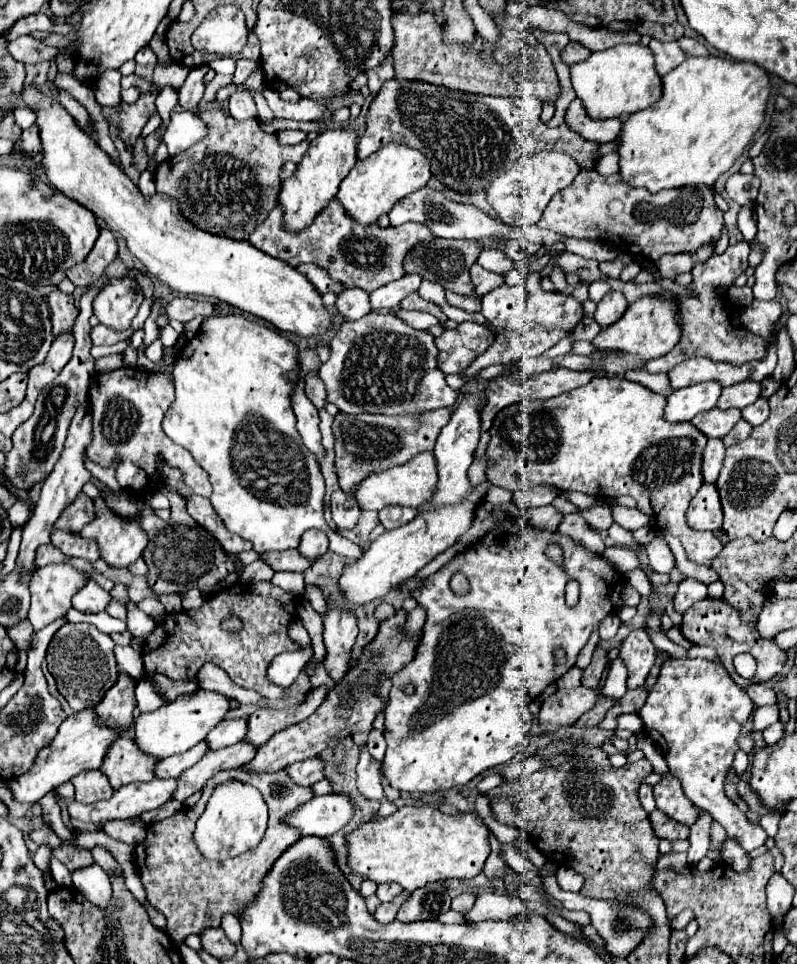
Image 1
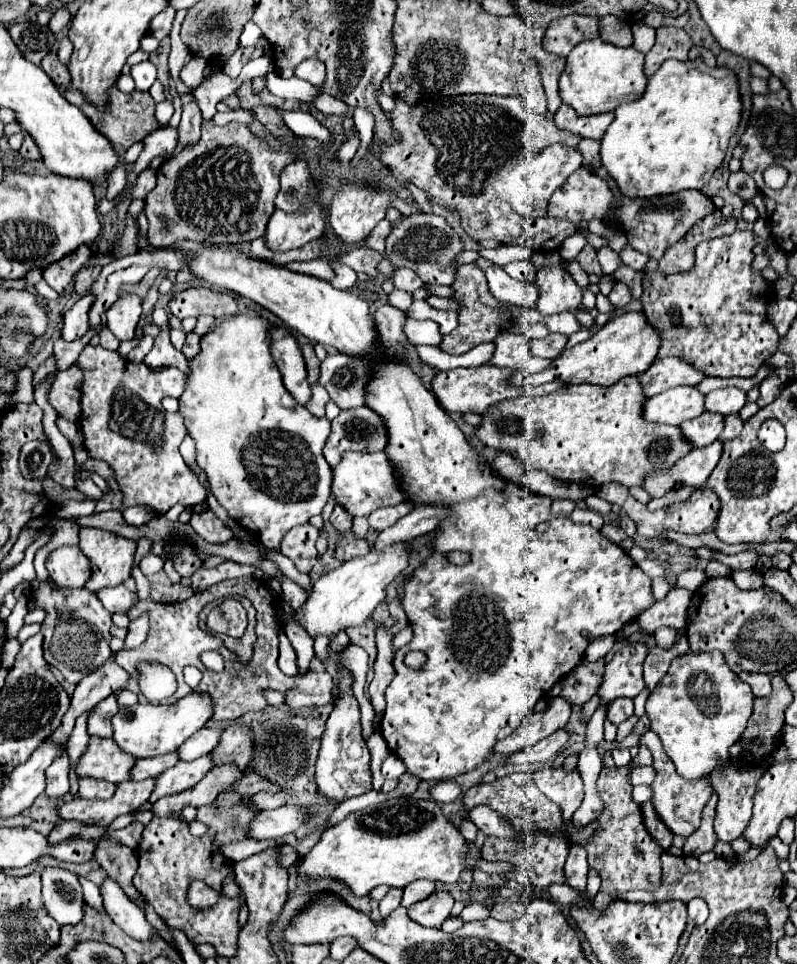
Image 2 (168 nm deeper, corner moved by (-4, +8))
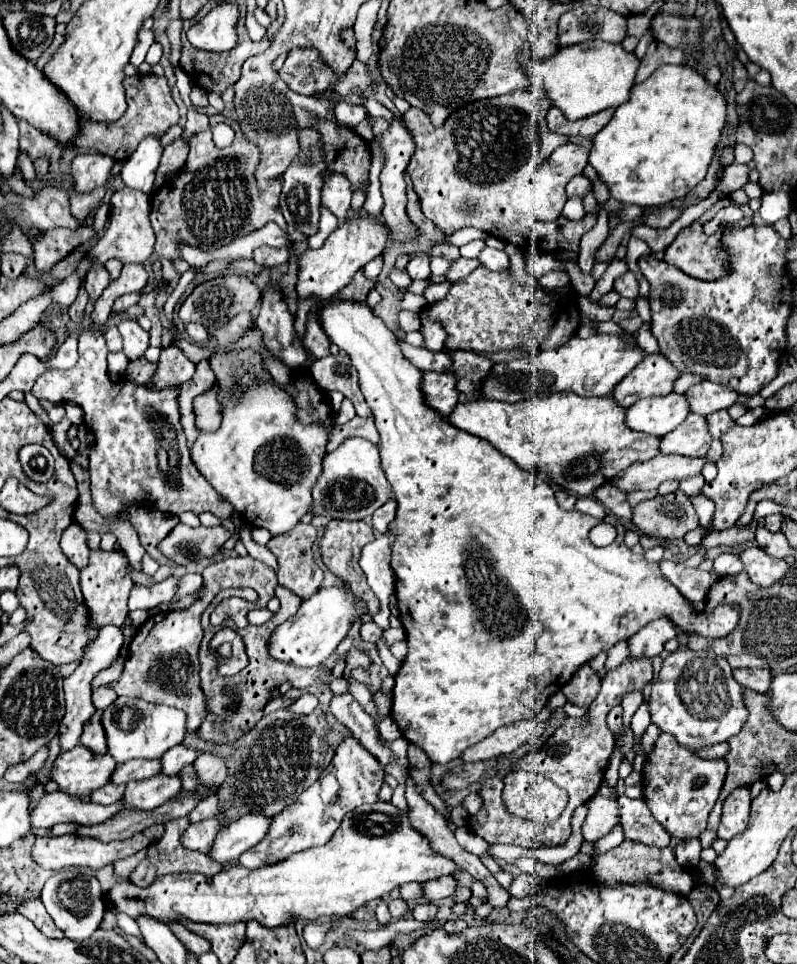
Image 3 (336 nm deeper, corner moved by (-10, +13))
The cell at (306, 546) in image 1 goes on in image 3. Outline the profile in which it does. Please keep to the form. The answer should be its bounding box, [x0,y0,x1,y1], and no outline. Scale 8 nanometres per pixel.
[267,524,323,600]

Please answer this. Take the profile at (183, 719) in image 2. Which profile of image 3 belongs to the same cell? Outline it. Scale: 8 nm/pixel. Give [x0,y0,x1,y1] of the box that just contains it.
[101,696,185,762]

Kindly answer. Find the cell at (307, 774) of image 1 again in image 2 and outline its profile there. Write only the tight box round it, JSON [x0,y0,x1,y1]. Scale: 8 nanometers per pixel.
[231,773,283,795]

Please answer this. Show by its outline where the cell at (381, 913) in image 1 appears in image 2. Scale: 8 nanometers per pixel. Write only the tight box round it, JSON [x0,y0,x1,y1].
[401,879,435,907]

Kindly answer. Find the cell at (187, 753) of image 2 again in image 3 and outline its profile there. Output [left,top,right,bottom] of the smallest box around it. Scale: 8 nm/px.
[161,744,197,776]

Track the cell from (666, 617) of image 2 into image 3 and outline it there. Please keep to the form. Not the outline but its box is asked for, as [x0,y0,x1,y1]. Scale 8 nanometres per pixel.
[627,618,677,658]

